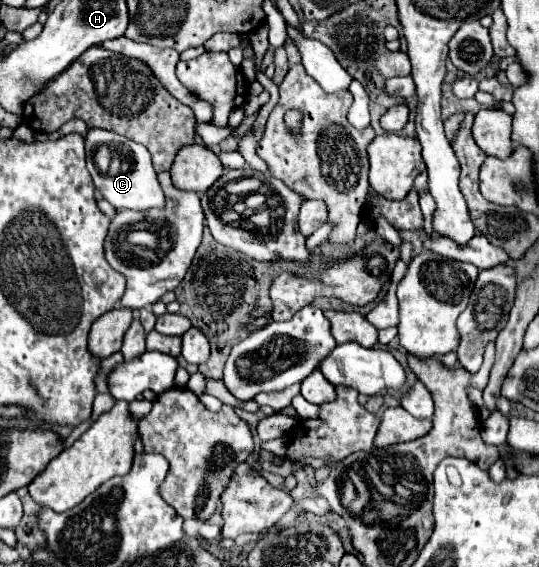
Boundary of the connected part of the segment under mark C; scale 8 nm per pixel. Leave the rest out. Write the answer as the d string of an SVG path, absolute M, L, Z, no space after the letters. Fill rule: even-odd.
M90 128L86 132L84 146L86 146L88 172L94 180L94 186L114 208L130 208L130 210L148 210L152 206L164 208L164 192L158 184L150 152L146 150L146 146L100 128ZM100 160L102 162L110 160L110 162L108 166L100 166Z

